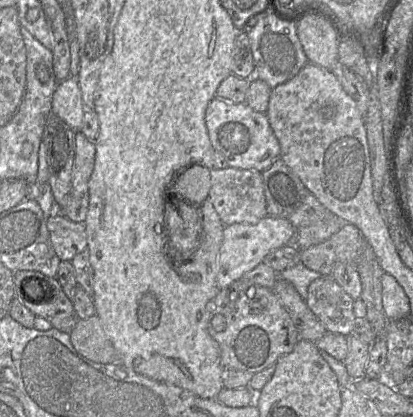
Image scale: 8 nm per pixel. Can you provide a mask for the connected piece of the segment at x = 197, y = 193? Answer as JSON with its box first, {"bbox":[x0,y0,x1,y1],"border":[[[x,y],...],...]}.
{"bbox":[170,164,210,206],"border":[[[194,164],[178,173],[170,187],[170,192],[176,198],[182,199],[185,206],[200,206],[208,198],[210,187],[210,169]]]}

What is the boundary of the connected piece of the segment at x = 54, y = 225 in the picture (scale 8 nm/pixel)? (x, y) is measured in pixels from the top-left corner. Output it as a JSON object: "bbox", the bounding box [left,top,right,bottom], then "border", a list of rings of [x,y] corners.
{"bbox":[47,213,87,261],"border":[[[54,213],[47,219],[47,229],[55,253],[61,261],[71,261],[75,255],[87,249],[86,229],[83,222],[73,222],[61,213]]]}

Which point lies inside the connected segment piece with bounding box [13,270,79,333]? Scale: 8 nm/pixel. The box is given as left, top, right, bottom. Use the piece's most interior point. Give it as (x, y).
(43, 295)

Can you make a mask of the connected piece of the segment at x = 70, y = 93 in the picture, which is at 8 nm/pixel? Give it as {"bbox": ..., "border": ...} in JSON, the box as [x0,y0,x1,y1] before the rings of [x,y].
{"bbox":[51,75,85,131],"border":[[[70,75],[65,80],[59,81],[52,96],[51,111],[71,129],[80,131],[85,105],[76,76]]]}

